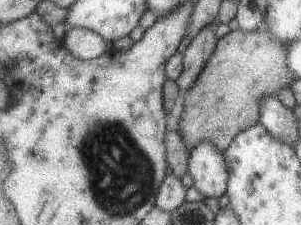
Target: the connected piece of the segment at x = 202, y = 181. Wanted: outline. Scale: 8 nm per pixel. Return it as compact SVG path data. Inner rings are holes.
M202 142L190 151L188 175L205 198L221 198L228 187L224 156L210 142Z

